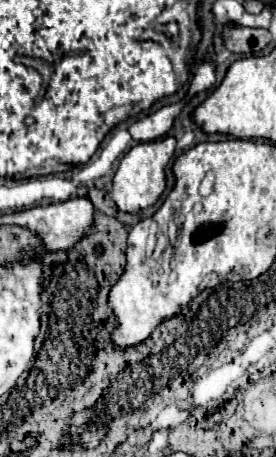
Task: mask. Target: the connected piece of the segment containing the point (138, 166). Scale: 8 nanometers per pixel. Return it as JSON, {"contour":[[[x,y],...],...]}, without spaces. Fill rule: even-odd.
{"contour":[[[164,138],[164,140],[152,140],[140,142],[122,158],[112,185],[112,198],[122,212],[136,214],[138,210],[150,208],[156,204],[156,200],[162,196],[166,188],[166,166],[175,153],[176,140]]]}

